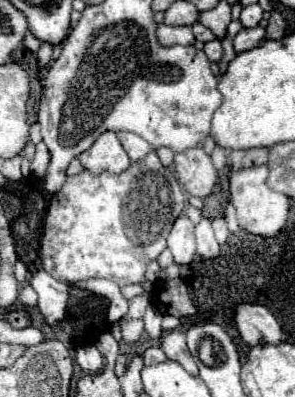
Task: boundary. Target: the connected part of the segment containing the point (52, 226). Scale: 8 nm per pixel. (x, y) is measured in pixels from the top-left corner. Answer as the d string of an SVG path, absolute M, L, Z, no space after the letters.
M155 153L147 155L147 159L139 163L133 163L127 171L119 175L103 173L99 177L93 177L89 171L81 171L79 175L67 177L65 185L53 195L49 203L41 241L43 269L63 283L93 277L111 279L121 287L129 283L141 283L145 281L147 265L155 261L159 253L167 247L165 239L183 209L185 195L173 173L159 163L159 157Z

